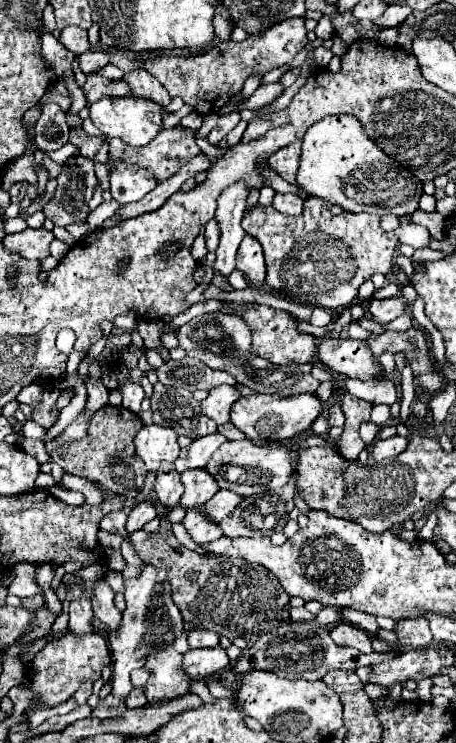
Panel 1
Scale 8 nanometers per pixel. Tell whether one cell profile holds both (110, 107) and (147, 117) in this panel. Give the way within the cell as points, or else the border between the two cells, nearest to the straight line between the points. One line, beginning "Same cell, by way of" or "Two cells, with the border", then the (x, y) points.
Same cell, by way of (126, 119)

